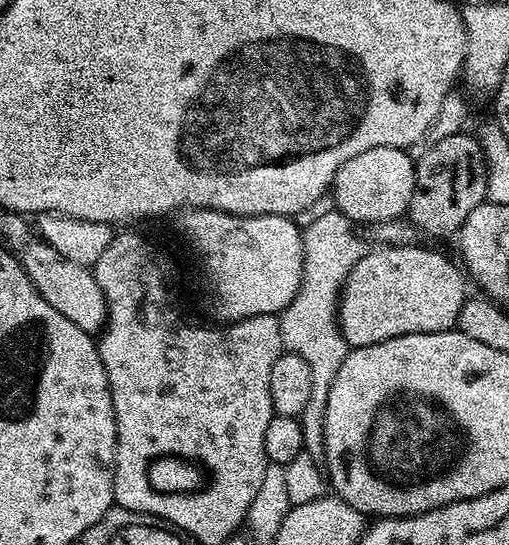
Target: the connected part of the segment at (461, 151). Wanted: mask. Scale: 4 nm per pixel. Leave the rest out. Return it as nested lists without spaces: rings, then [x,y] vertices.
[[[466,131],[449,135],[446,139],[433,143],[430,150],[417,158],[414,167],[414,194],[410,200],[408,220],[415,230],[427,233],[430,237],[450,237],[457,234],[459,227],[468,219],[472,210],[487,200],[486,191],[486,157],[477,136],[469,137]]]

